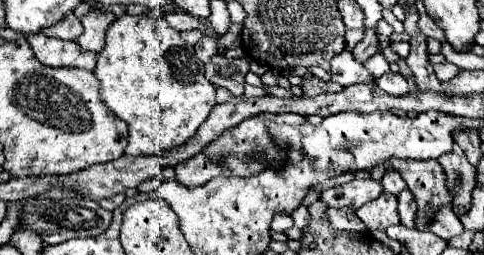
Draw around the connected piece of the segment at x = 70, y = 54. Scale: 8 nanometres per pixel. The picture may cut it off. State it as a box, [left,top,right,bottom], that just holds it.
[28,32,98,70]

